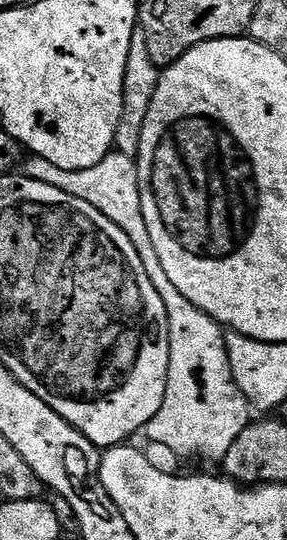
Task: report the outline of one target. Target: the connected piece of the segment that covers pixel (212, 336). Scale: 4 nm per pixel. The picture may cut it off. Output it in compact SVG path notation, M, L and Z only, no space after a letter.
M113 150L106 158L102 158L102 162L98 162L98 166L90 166L90 170L62 170L54 166L54 162L46 162L46 158L29 155L23 161L22 175L34 182L46 182L46 186L54 186L54 190L62 190L62 194L82 198L82 202L90 202L94 210L106 214L106 218L110 218L110 222L114 222L114 226L118 226L122 234L126 234L126 238L134 242L134 250L138 250L138 258L142 258L146 278L150 278L150 286L158 290L158 298L162 298L162 306L166 306L170 338L170 370L166 382L166 398L162 402L162 410L158 410L158 414L154 414L148 424L147 439L151 442L162 442L162 446L174 450L174 454L181 458L201 456L204 460L223 461L226 450L234 446L234 438L238 438L238 434L242 434L242 430L246 430L250 423L250 409L232 377L232 359L224 349L225 329L217 320L198 310L198 306L191 304L178 290L178 286L174 286L174 282L166 278L166 270L162 270L158 250L154 250L154 242L150 242L150 230L146 230L146 218L142 218L142 200L135 159Z

